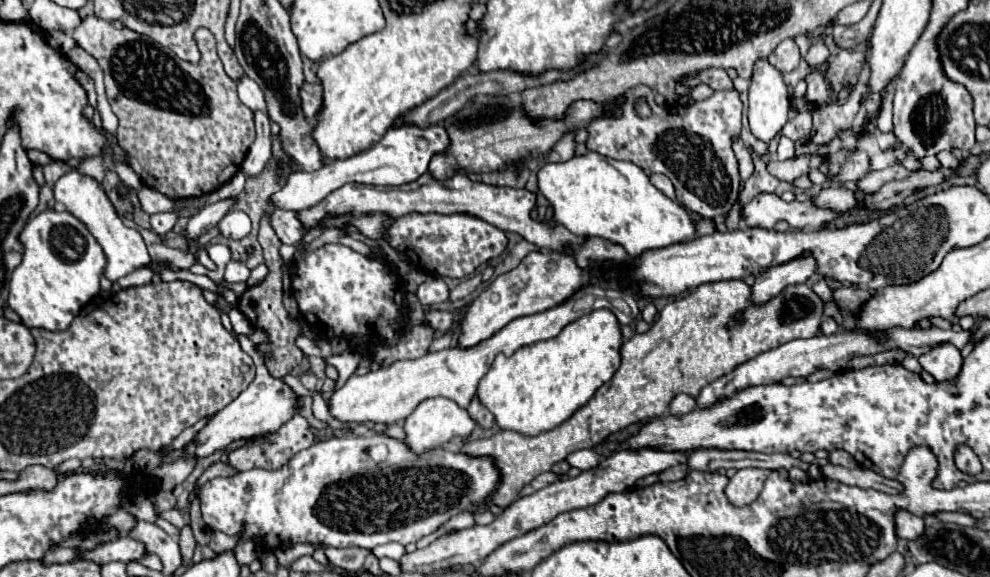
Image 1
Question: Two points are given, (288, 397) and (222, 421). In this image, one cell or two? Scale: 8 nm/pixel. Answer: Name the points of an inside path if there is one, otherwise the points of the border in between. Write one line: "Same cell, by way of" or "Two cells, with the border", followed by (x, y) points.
Same cell, by way of (256, 409)

